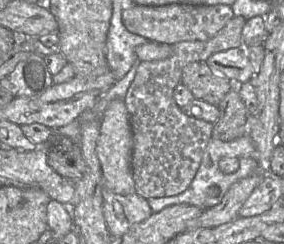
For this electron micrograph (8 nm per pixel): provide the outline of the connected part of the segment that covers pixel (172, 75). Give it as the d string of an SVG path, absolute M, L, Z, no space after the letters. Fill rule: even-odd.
M234 16L212 38L206 41L183 41L172 45L172 54L164 60L142 61L139 63L133 79L124 98L133 136L133 151L131 168L136 193L149 199L153 197L174 196L184 192L191 184L201 163L203 152L212 138L213 124L186 115L174 99L174 89L181 82L182 72L186 65L207 61L207 59L221 51L243 46L243 26L246 19Z

